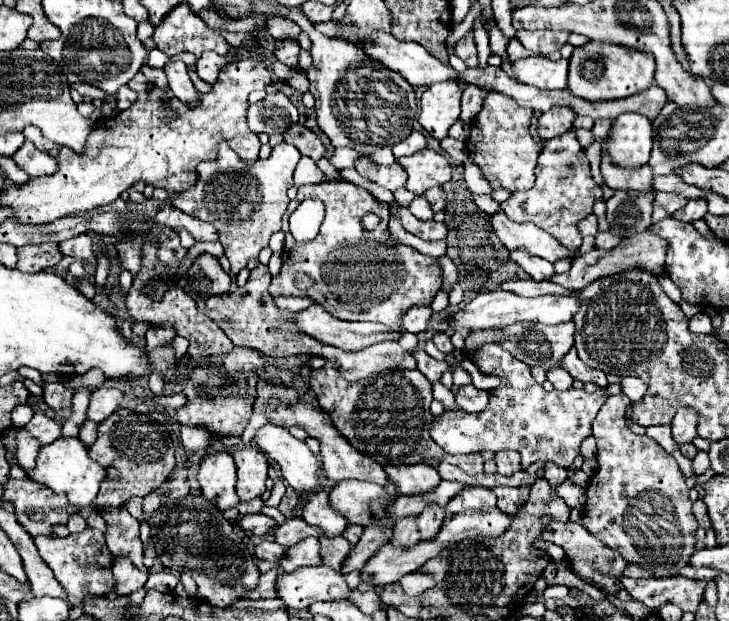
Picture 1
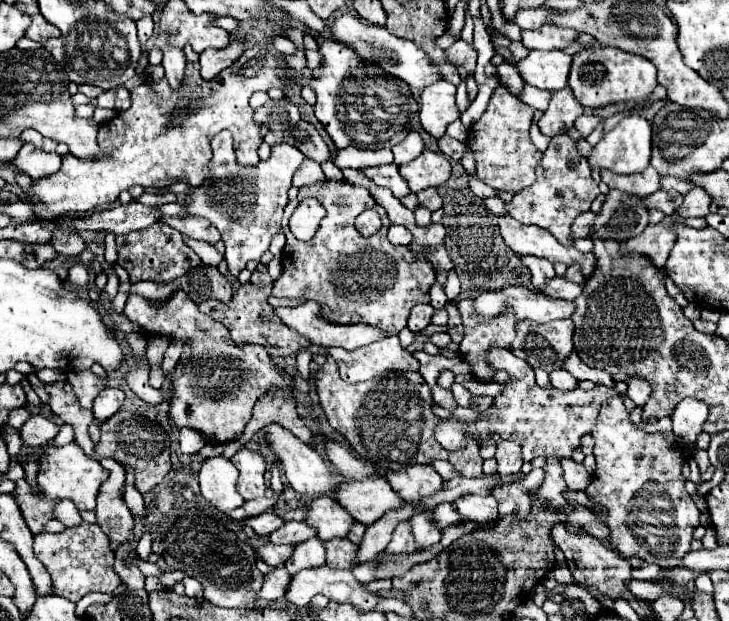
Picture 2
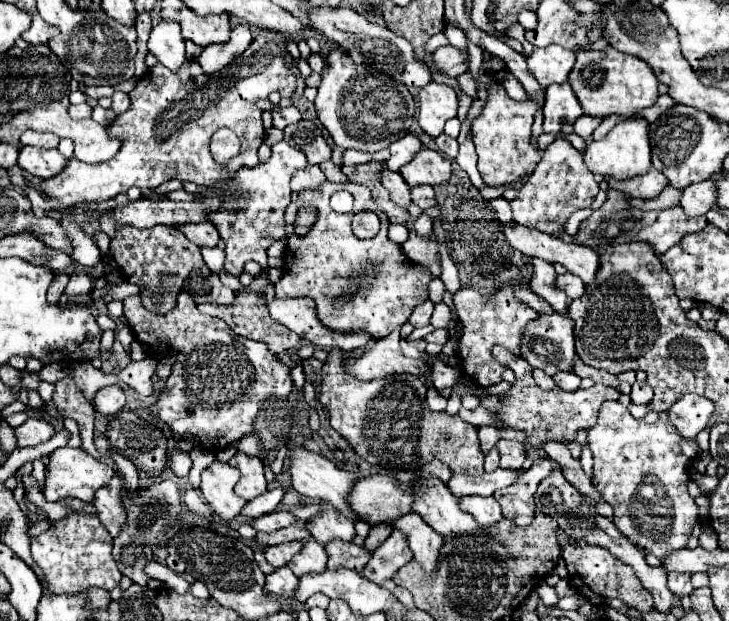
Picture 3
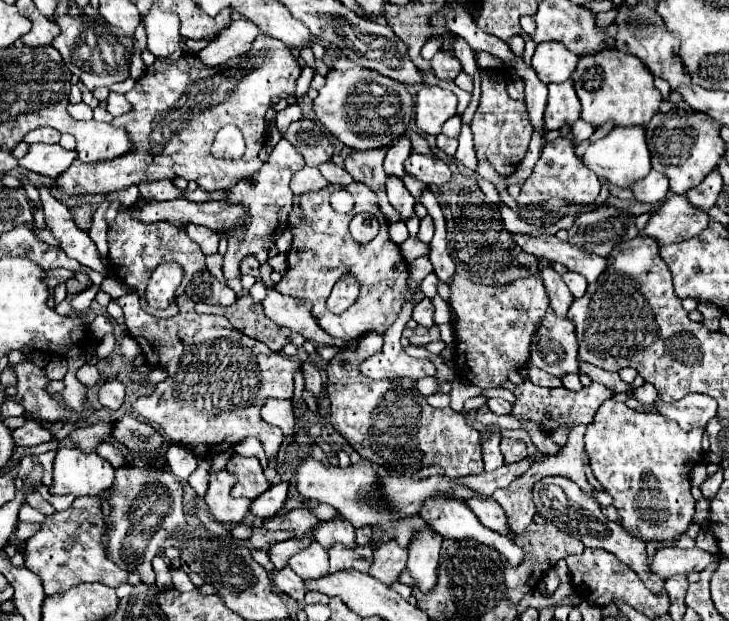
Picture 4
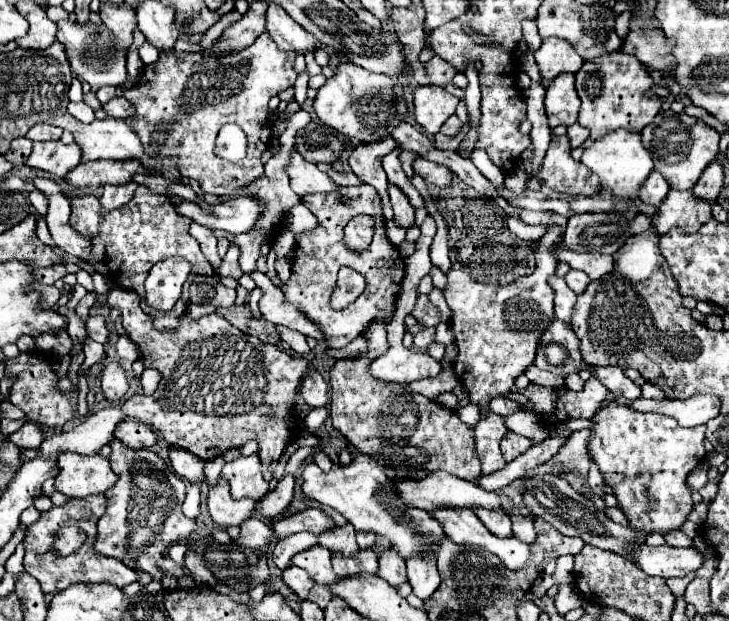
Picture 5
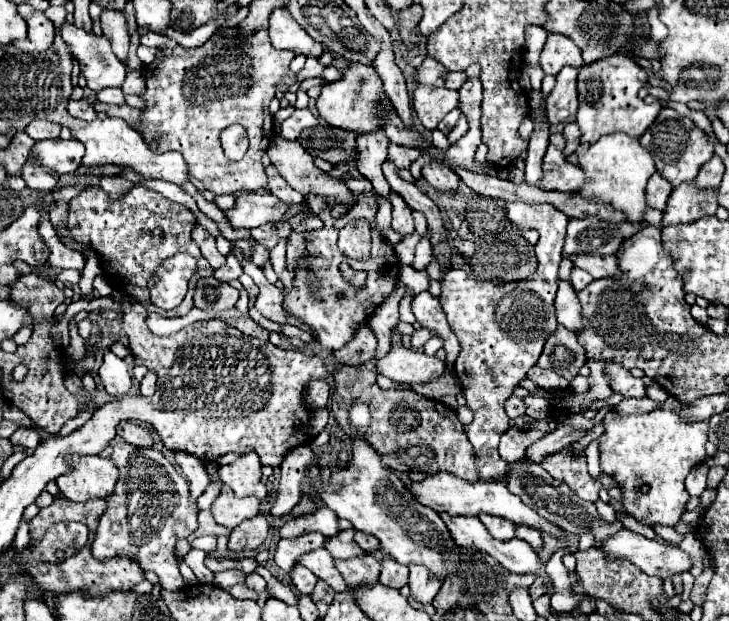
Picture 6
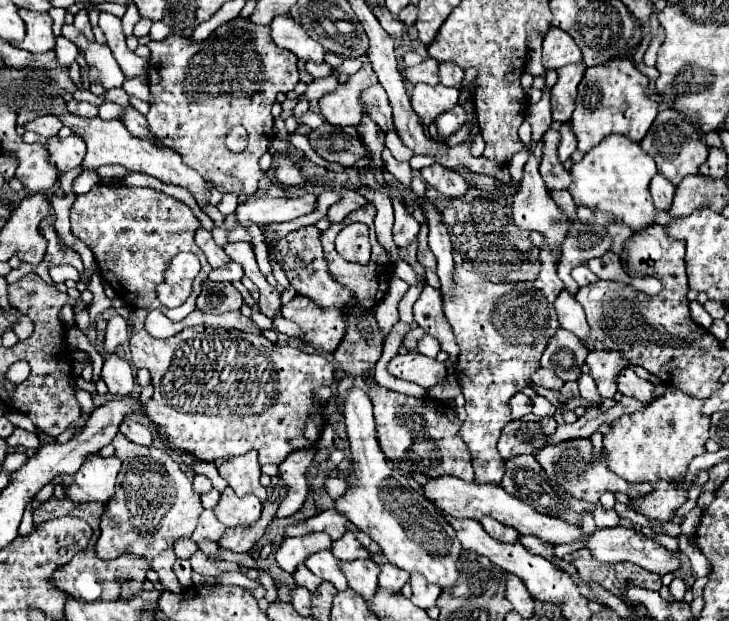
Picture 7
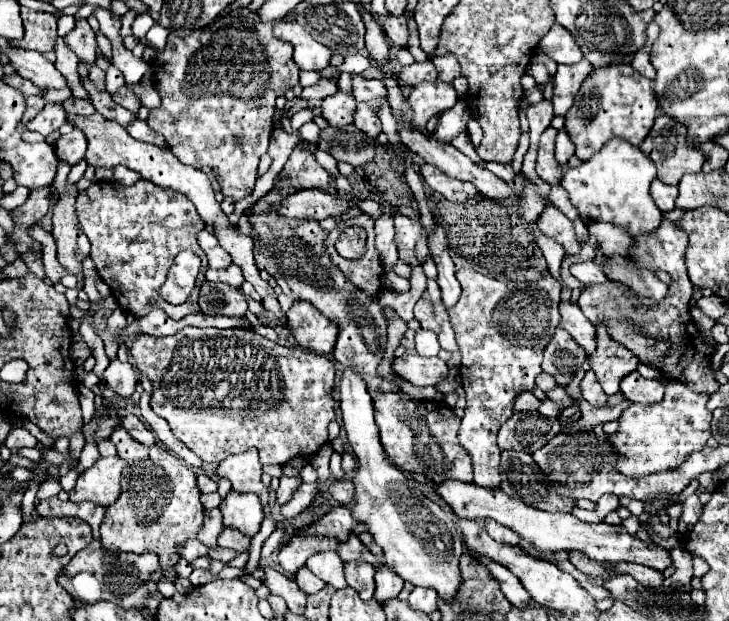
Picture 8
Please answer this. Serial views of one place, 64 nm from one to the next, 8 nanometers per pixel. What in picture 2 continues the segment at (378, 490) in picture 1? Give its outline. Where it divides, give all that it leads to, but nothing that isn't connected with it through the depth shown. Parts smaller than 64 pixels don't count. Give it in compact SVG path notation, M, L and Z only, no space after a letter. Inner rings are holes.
M386 478L346 480L334 498L356 522L366 526L374 524L388 510L402 506L402 498L392 490Z

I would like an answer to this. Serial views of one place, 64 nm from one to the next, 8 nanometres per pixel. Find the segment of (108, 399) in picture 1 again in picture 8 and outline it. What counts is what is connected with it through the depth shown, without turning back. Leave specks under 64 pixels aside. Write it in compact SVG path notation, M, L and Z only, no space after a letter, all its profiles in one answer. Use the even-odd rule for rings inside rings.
M118 358L110 360L110 366L104 370L104 382L122 398L134 394L138 384L138 374L130 362L120 362Z

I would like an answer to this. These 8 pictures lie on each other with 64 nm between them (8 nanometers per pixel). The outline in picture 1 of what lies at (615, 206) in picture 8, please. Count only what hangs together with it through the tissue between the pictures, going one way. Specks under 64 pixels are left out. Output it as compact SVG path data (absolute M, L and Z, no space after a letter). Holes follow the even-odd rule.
M622 114L612 124L608 156L622 168L648 164L652 152L652 122L640 114Z

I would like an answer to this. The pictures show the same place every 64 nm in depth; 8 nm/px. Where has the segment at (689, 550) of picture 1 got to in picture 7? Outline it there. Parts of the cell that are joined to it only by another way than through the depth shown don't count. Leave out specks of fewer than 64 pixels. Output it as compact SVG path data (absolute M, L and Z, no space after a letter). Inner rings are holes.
M666 388L666 396L664 398L654 400L652 404L648 404L640 412L620 416L618 420L614 420L610 424L612 430L608 434L604 434L604 454L606 454L606 462L604 464L614 474L618 474L620 478L624 478L630 484L652 482L652 486L654 486L654 490L650 494L632 498L632 508L638 514L644 514L650 520L670 522L674 518L676 510L686 502L688 494L682 488L682 482L684 482L684 476L686 476L686 470L688 470L688 464L692 462L692 458L696 458L696 456L706 452L704 442L708 440L708 428L710 428L710 418L702 416L700 408L702 408L702 400L690 398L690 396L682 394L676 388Z

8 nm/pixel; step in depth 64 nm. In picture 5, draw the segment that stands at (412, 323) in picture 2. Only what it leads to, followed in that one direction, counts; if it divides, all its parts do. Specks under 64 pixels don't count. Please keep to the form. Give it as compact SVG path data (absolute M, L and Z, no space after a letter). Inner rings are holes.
M420 294L418 304L412 312L412 316L418 320L418 324L422 326L438 326L440 324L440 312L438 308L428 300L426 294Z

